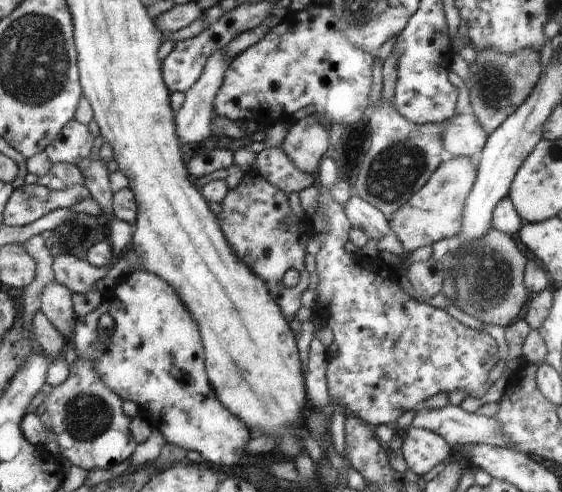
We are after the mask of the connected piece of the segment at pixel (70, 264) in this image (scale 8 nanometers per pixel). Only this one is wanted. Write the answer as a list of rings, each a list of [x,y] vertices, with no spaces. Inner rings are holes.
[[[65,250],[52,258],[52,268],[56,282],[75,295],[89,291],[97,281],[103,279],[103,275],[107,275],[107,267],[97,269],[94,265],[87,265],[87,261],[81,261]]]

